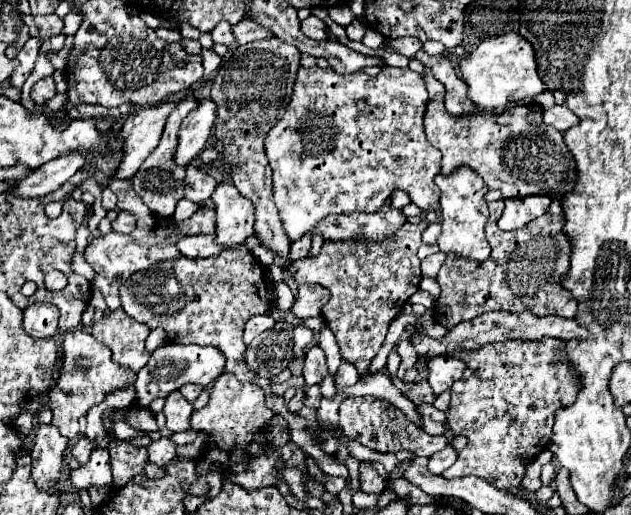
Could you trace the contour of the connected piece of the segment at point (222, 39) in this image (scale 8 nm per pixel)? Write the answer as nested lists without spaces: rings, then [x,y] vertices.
[[[219,23],[213,31],[211,31],[211,37],[215,43],[223,43],[223,45],[231,45],[233,43],[233,31],[231,31],[231,25],[229,23]]]

